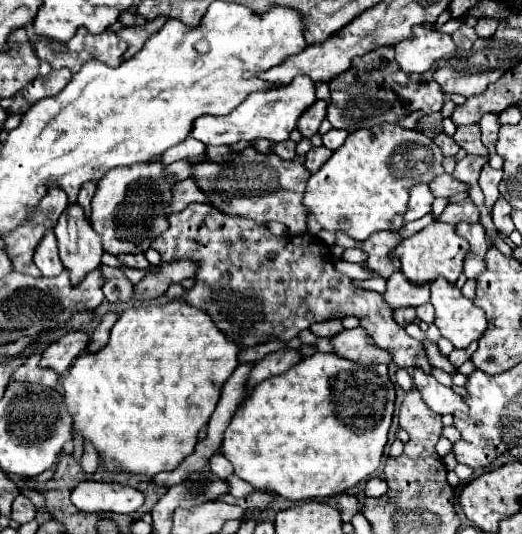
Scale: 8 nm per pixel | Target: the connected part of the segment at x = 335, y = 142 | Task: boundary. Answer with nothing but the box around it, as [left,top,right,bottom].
[322,128,348,150]

